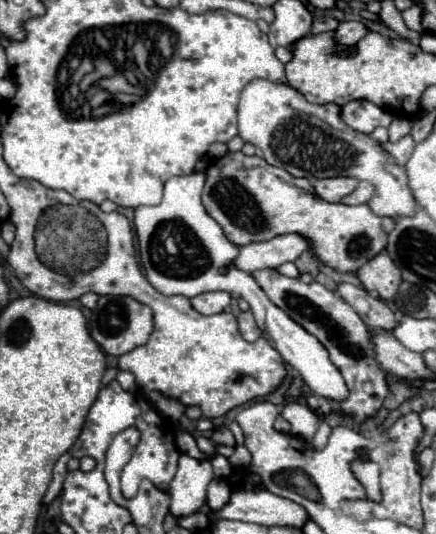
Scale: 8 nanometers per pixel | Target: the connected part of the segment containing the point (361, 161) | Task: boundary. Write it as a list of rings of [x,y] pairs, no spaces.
[[[253,79],[241,93],[237,117],[239,117],[239,137],[245,143],[253,143],[263,151],[269,165],[281,167],[293,177],[323,179],[323,177],[353,177],[359,181],[369,181],[375,187],[375,195],[369,201],[373,213],[383,217],[403,217],[413,215],[417,209],[415,197],[407,185],[405,169],[401,169],[395,159],[369,135],[357,133],[349,127],[335,129],[317,115],[309,115],[307,109],[299,111],[289,105],[307,103],[297,89],[271,83],[265,79]]]

